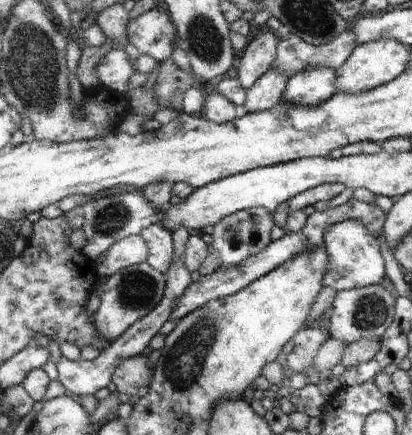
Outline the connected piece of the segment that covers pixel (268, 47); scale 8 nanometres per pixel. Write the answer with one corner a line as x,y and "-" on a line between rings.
267,28
254,30
253,39
244,46
238,59
237,80
244,89
273,65
278,34

